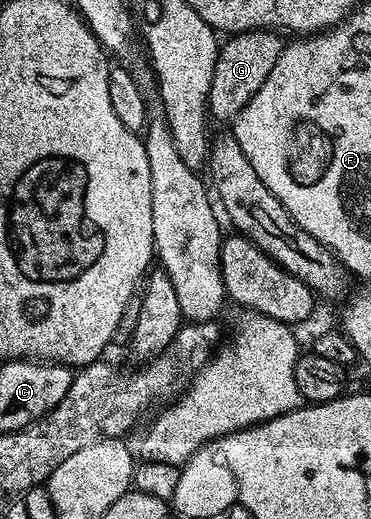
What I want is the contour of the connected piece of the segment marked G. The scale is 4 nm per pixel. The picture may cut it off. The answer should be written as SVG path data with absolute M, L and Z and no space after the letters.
M247 30L223 39L216 52L214 64L214 80L208 93L208 112L213 119L231 123L246 108L246 104L266 84L274 64L278 64L278 56L282 56L286 42L275 30Z

